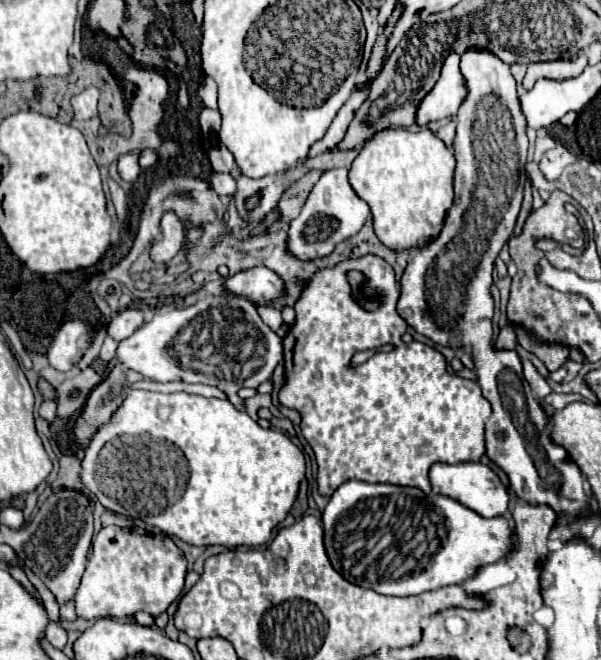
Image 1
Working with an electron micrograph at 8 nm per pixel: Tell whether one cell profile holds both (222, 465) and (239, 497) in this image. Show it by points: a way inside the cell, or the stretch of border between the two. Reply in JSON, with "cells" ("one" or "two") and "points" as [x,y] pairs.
{"cells":"one","points":[[222,484]]}

